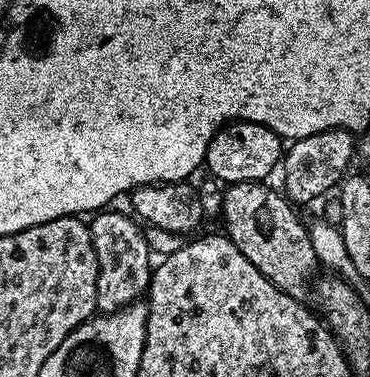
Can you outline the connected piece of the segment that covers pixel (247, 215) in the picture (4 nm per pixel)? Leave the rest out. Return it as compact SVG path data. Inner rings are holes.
M261 181L226 185L222 193L222 221L226 224L225 236L230 242L284 295L305 302L311 296L314 268L319 268L317 255L307 224L298 218L299 210L277 188L269 189Z

